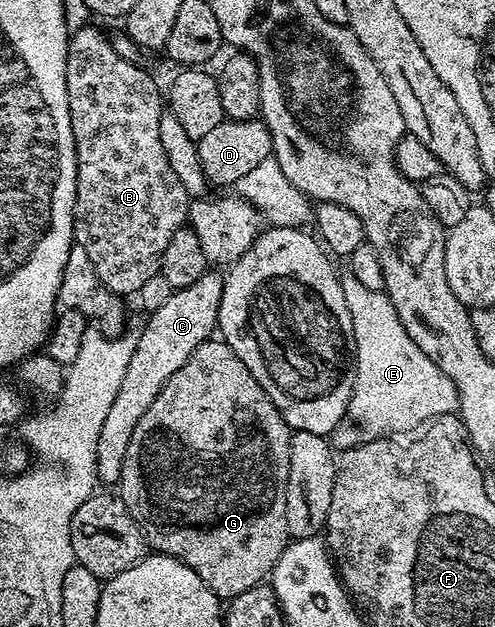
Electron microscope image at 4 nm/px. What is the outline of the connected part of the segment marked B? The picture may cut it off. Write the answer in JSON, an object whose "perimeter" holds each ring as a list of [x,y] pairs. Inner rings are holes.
{"perimeter":[[[84,26],[74,33],[70,37],[69,43],[67,45],[67,93],[69,94],[69,110],[71,111],[71,125],[73,126],[73,138],[75,139],[75,157],[79,166],[77,168],[77,190],[75,191],[75,205],[77,211],[77,244],[78,247],[81,247],[85,250],[85,254],[89,254],[89,258],[93,266],[95,267],[95,272],[99,275],[99,281],[102,284],[102,287],[108,292],[114,292],[116,296],[120,298],[127,298],[127,295],[130,292],[135,292],[135,294],[142,293],[145,282],[149,282],[149,278],[160,275],[161,265],[163,263],[163,255],[165,250],[169,246],[169,242],[173,238],[173,234],[177,234],[177,230],[181,227],[184,227],[189,220],[189,197],[185,186],[181,182],[181,178],[177,178],[177,174],[173,170],[173,166],[169,162],[167,157],[167,151],[165,146],[161,146],[161,118],[165,111],[165,100],[159,97],[159,88],[155,85],[155,80],[150,76],[149,73],[143,69],[143,66],[140,66],[138,63],[131,63],[126,61],[125,58],[121,58],[120,54],[117,54],[117,51],[111,45],[108,33],[105,31],[102,32],[99,28],[91,28],[92,26]]]}

